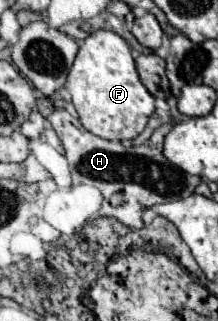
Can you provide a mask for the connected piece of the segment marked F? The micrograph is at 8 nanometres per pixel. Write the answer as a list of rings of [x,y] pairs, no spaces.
[[[94,31],[80,43],[66,89],[84,129],[108,141],[136,139],[156,109],[154,95],[146,91],[136,73],[130,45],[114,31]]]

